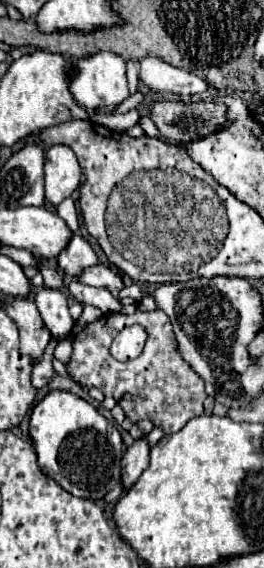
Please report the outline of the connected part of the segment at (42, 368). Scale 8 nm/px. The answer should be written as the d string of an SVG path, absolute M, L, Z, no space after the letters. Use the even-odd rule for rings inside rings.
M52 338L48 343L44 356L42 356L42 362L34 364L34 370L32 370L32 384L36 388L44 388L52 376L54 376L54 368L52 368L52 360L54 358L54 350L58 345L60 339Z

